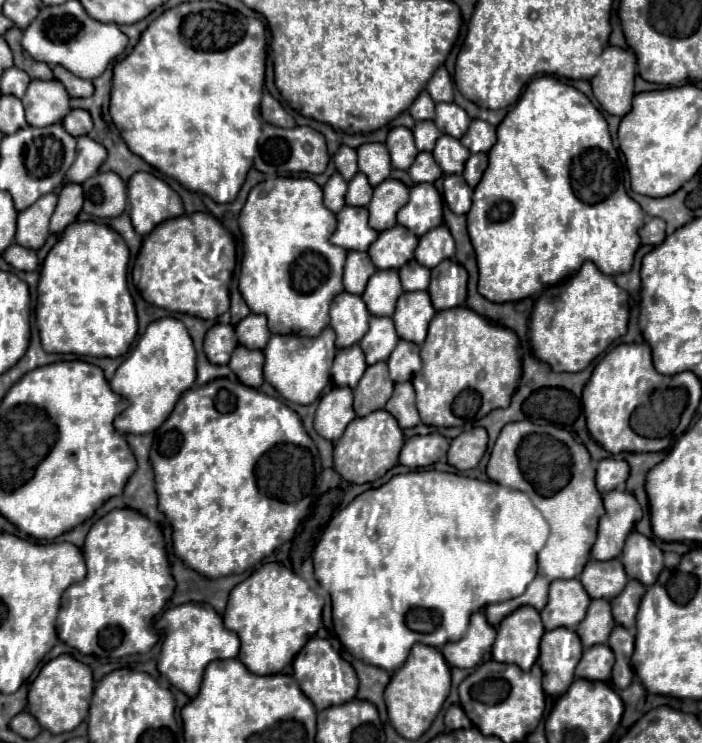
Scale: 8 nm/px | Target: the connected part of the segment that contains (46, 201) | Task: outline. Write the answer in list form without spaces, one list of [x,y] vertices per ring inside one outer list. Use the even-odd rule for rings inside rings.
[[[56,194],[42,196],[32,208],[26,208],[18,214],[18,232],[16,242],[24,248],[38,250],[48,238],[48,222],[56,208]]]

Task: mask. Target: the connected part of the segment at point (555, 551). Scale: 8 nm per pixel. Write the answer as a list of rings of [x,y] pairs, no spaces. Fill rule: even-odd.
[[[530,420],[506,424],[490,452],[486,474],[492,482],[528,494],[532,504],[542,512],[552,528],[548,542],[538,552],[538,576],[528,590],[518,598],[486,606],[486,618],[496,628],[510,612],[524,604],[542,610],[548,600],[548,588],[554,580],[576,578],[584,570],[590,548],[596,540],[598,520],[604,514],[604,506],[594,484],[596,472],[588,450],[578,444],[570,432],[554,424],[534,424]],[[566,472],[570,474],[568,484]]]

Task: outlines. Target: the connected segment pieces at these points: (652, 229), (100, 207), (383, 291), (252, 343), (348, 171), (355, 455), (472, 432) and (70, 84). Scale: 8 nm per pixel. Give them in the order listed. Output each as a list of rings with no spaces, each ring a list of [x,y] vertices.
[[[648,218],[640,230],[640,238],[642,238],[642,244],[660,246],[666,238],[666,222],[660,218]]]
[[[98,172],[84,184],[84,212],[96,218],[116,218],[126,208],[126,184],[114,172]]]
[[[384,270],[376,272],[372,280],[368,282],[368,288],[362,294],[362,300],[368,306],[368,312],[372,316],[392,316],[396,308],[396,300],[402,294],[402,284],[398,278],[398,272]]]
[[[248,314],[240,324],[236,326],[236,338],[240,346],[250,348],[250,350],[262,350],[270,338],[268,326],[266,326],[266,316],[260,314]]]
[[[340,146],[340,150],[334,156],[336,162],[336,170],[344,176],[344,180],[352,180],[352,176],[358,172],[358,164],[356,164],[356,150],[348,148],[348,146]]]
[[[376,410],[364,418],[352,420],[344,436],[334,444],[334,470],[348,482],[366,484],[382,478],[398,464],[398,454],[404,444],[404,434],[394,416],[386,410]]]
[[[470,428],[452,440],[448,450],[448,464],[456,470],[476,468],[486,452],[488,434],[484,428]]]
[[[54,66],[54,78],[66,86],[72,98],[88,98],[94,94],[94,86],[90,80],[80,80],[78,76],[72,76],[72,72],[68,72],[66,68]]]

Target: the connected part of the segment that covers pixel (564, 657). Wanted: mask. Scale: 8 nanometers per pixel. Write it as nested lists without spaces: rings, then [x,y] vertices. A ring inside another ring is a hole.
[[[556,628],[546,632],[540,642],[540,666],[544,672],[544,692],[562,696],[574,680],[574,668],[580,662],[582,644],[574,630]]]

